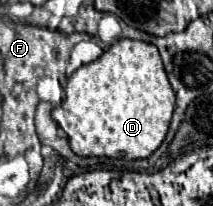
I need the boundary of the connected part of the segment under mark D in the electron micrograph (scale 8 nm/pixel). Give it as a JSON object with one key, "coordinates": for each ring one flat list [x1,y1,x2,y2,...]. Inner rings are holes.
{"coordinates":[[116,40,96,62,80,66,68,78,64,92,62,104,54,110,54,120,66,132,76,156,140,160,156,152,166,138,174,110,174,90,154,44]]}

